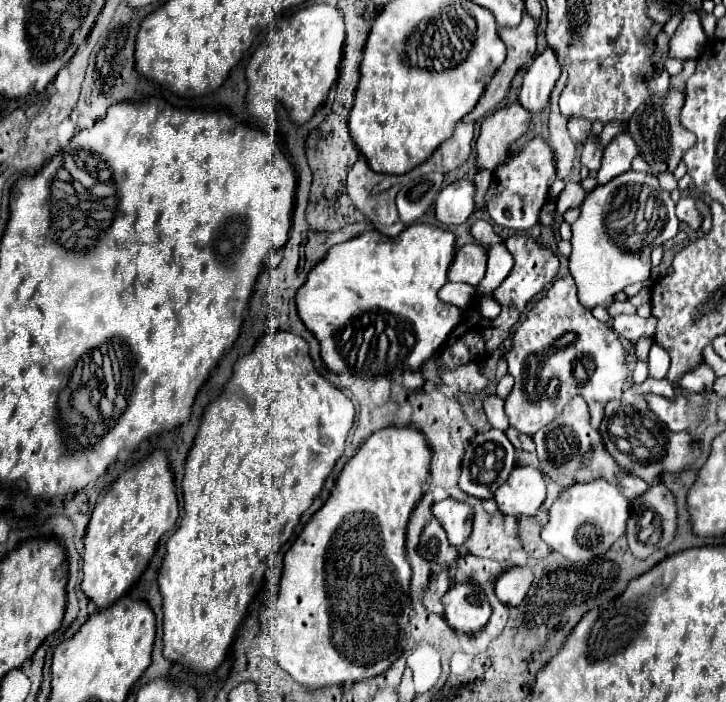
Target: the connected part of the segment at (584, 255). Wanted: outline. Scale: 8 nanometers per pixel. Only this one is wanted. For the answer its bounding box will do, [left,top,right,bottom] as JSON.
[570,172,678,310]

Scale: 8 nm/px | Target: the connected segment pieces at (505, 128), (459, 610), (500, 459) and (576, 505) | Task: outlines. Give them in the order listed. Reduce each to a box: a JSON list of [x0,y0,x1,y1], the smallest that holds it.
[[476,104,530,174],[442,582,490,634],[460,430,516,500],[542,478,630,562]]

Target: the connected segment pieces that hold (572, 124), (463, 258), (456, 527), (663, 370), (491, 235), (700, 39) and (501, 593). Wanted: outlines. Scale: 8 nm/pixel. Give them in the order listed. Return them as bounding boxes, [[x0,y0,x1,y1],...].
[[568,118,592,144],[448,244,486,286],[432,498,472,546],[648,342,670,379],[472,220,500,246],[668,12,706,60],[496,566,532,606]]

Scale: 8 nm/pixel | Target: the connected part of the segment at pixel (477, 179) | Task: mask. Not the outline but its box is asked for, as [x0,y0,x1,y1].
[474,174,490,210]

